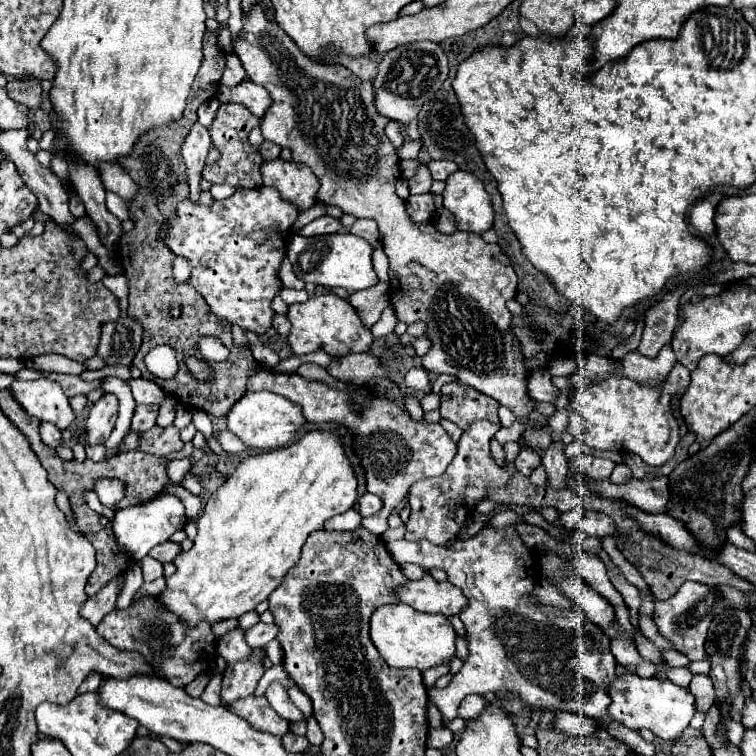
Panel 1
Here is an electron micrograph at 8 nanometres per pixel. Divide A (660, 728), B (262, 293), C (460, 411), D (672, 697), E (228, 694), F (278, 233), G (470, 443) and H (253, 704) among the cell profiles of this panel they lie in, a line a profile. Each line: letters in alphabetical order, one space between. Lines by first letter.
A D
B F
C
E
G
H

